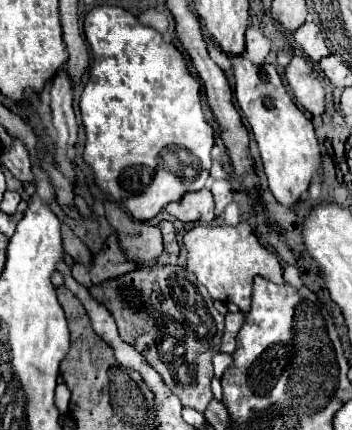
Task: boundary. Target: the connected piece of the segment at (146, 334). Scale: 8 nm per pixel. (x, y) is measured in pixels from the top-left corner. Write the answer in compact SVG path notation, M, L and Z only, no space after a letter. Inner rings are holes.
M156 265L152 269L130 271L102 285L94 285L90 287L90 293L112 313L120 337L126 343L130 343L162 375L162 379L166 381L166 385L170 385L172 393L178 395L182 405L204 411L208 401L212 401L212 391L210 391L210 381L214 377L212 357L218 353L224 317L216 311L206 287L198 285L194 273L176 265L164 265L164 267Z

